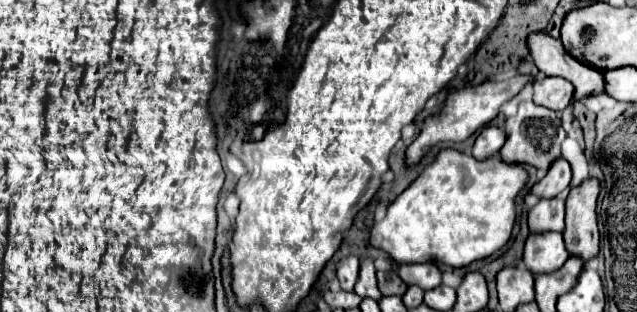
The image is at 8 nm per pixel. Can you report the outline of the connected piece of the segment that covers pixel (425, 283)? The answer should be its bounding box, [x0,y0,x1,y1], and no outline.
[397,262,441,290]

